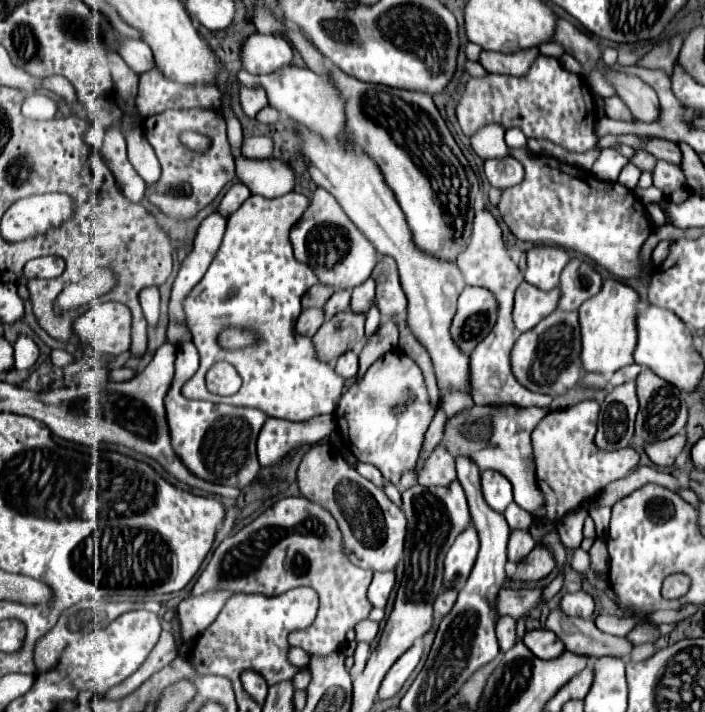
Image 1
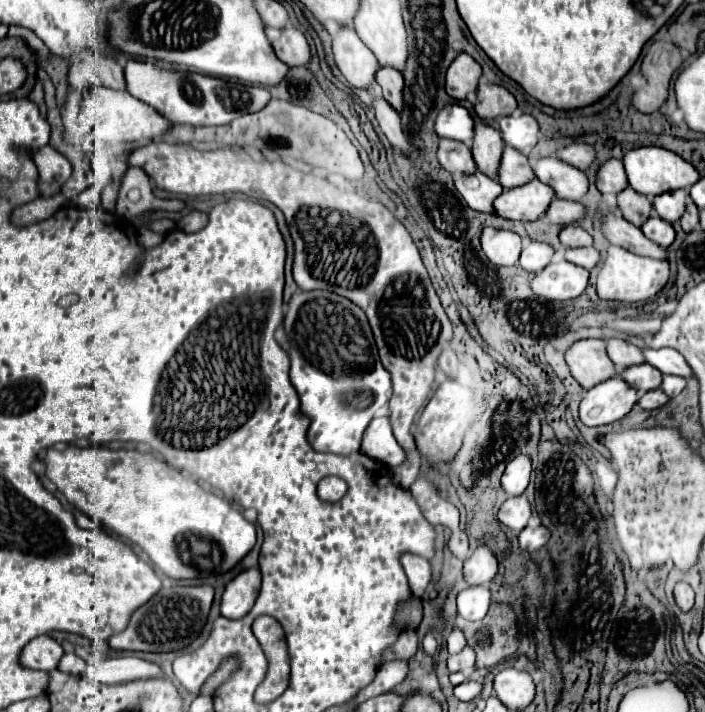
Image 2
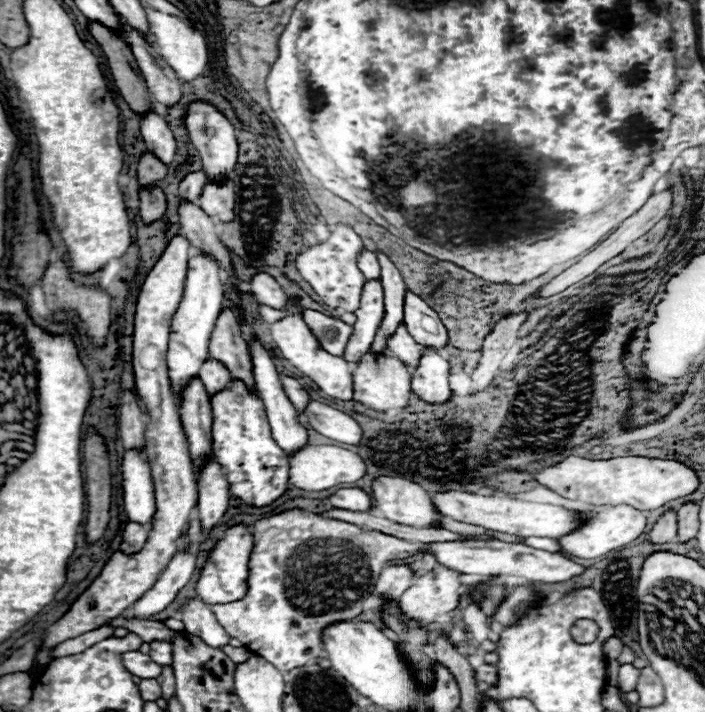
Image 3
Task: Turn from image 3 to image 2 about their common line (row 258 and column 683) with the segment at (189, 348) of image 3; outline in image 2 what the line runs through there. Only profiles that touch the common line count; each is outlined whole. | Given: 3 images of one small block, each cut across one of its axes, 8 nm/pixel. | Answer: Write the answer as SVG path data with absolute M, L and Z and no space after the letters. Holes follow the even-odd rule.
M676 190L676 192L666 192L666 194L656 196L654 198L654 210L666 222L680 220L684 210L686 210L686 192L684 190Z

